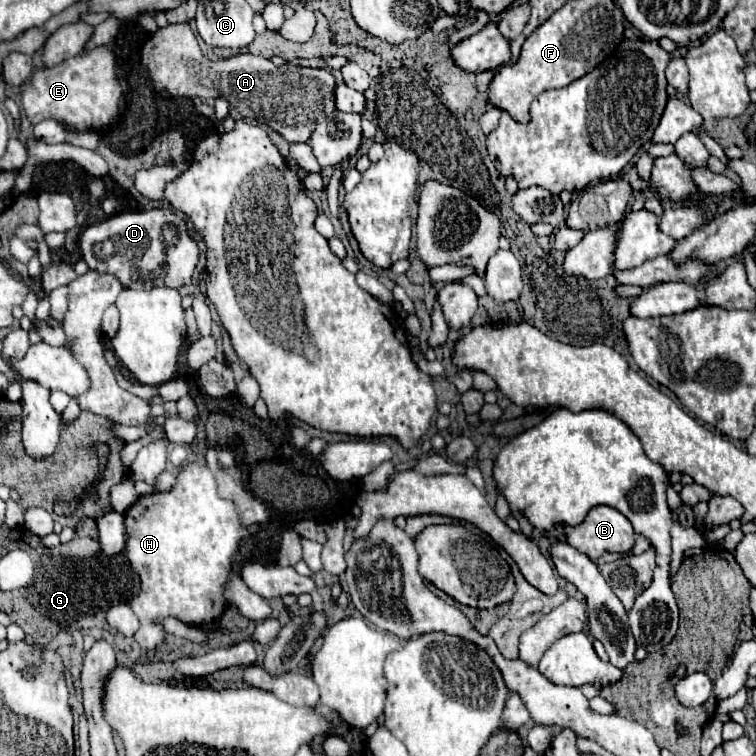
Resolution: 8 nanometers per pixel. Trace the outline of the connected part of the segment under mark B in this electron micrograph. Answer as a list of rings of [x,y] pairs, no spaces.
[[[593,507],[583,523],[565,527],[567,543],[579,553],[597,561],[603,553],[629,553],[633,547],[633,527],[625,515],[613,507]]]

